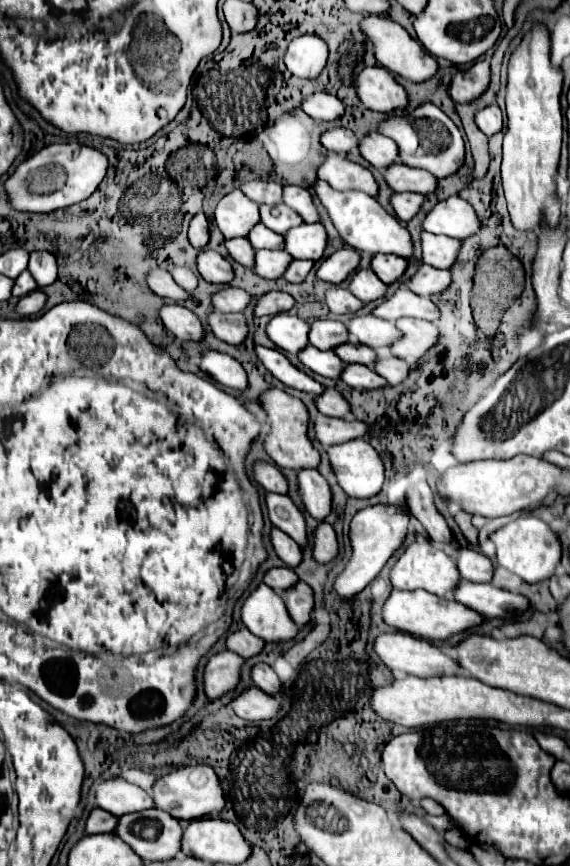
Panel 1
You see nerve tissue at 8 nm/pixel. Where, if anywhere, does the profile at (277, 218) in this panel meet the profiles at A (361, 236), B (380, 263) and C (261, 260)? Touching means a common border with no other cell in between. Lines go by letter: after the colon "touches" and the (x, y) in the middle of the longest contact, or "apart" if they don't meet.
A: apart
B: apart
C: apart

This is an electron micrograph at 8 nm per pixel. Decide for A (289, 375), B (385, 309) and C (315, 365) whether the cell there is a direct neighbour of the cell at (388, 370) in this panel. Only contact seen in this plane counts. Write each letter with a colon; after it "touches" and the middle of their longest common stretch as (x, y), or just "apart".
A: apart
B: apart
C: apart

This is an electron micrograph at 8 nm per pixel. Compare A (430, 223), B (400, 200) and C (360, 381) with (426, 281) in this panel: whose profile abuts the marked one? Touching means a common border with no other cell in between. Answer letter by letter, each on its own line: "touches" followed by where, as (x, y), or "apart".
A: apart
B: apart
C: apart

